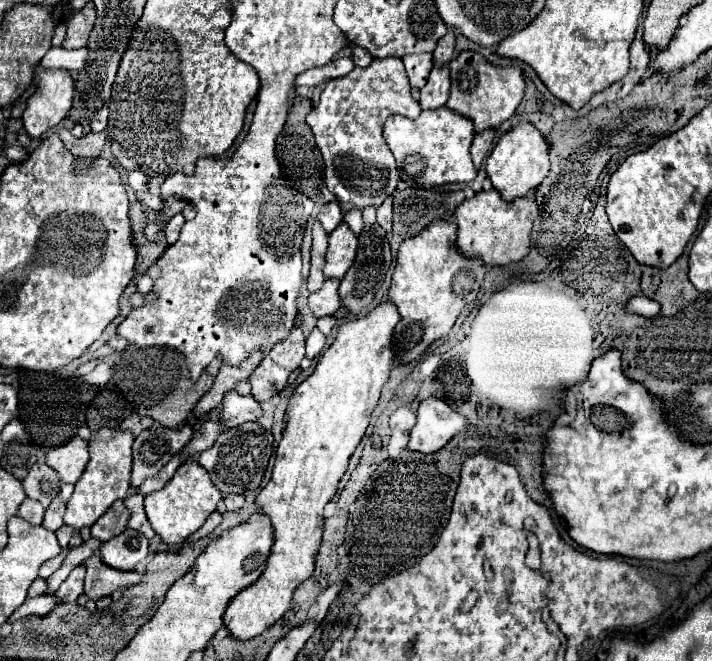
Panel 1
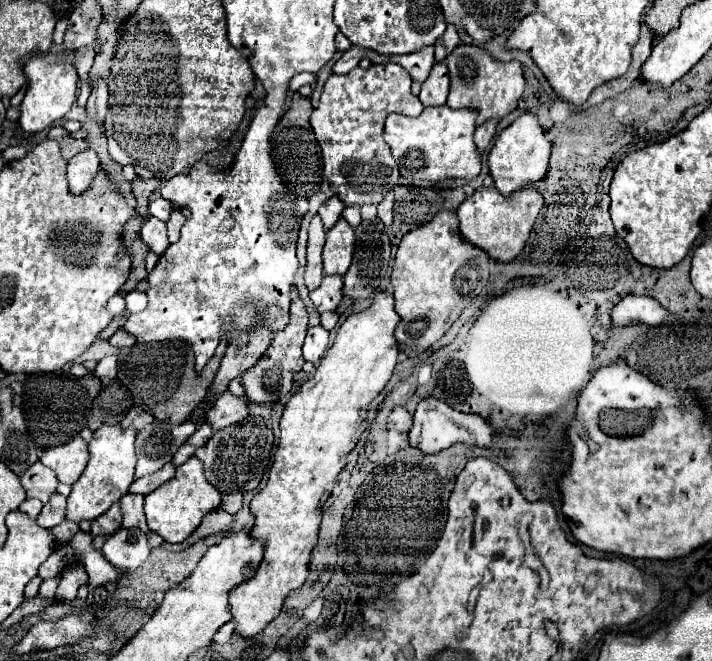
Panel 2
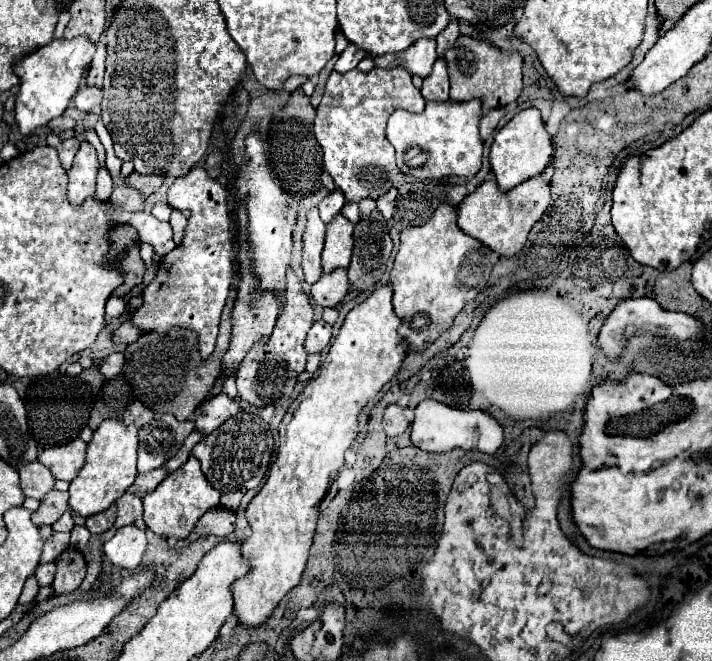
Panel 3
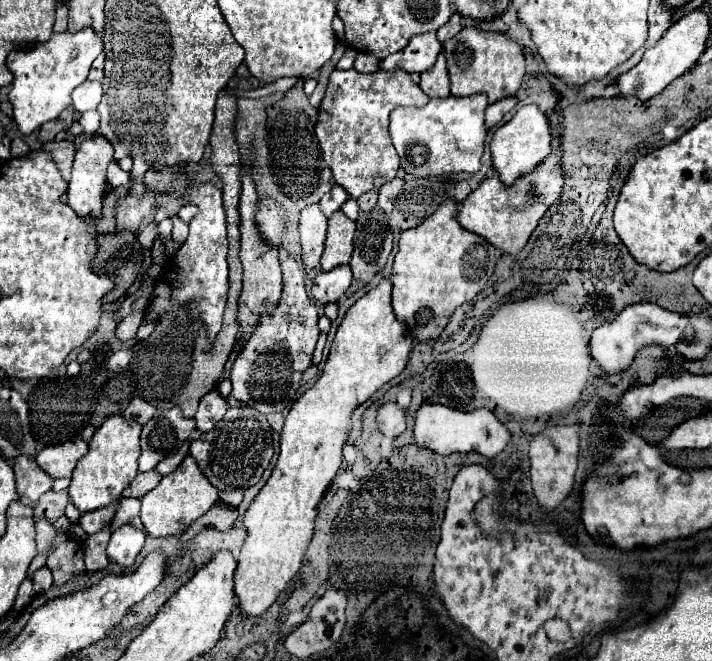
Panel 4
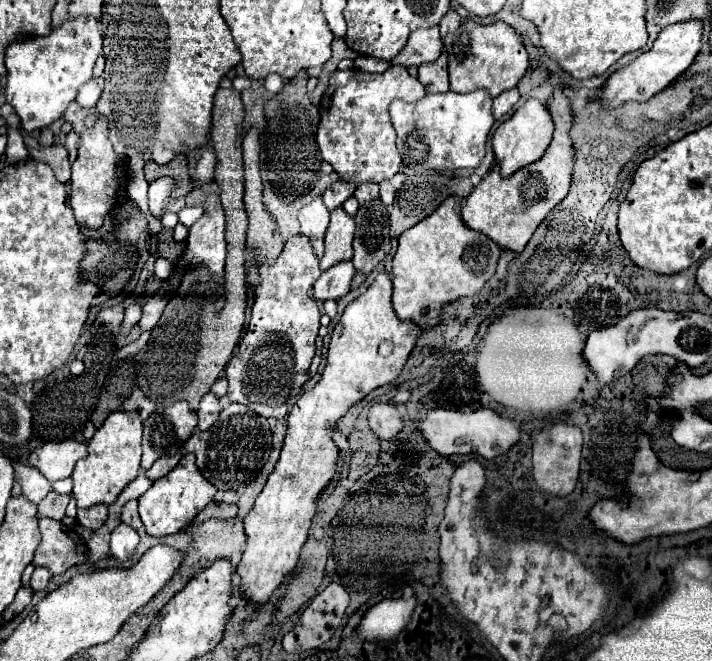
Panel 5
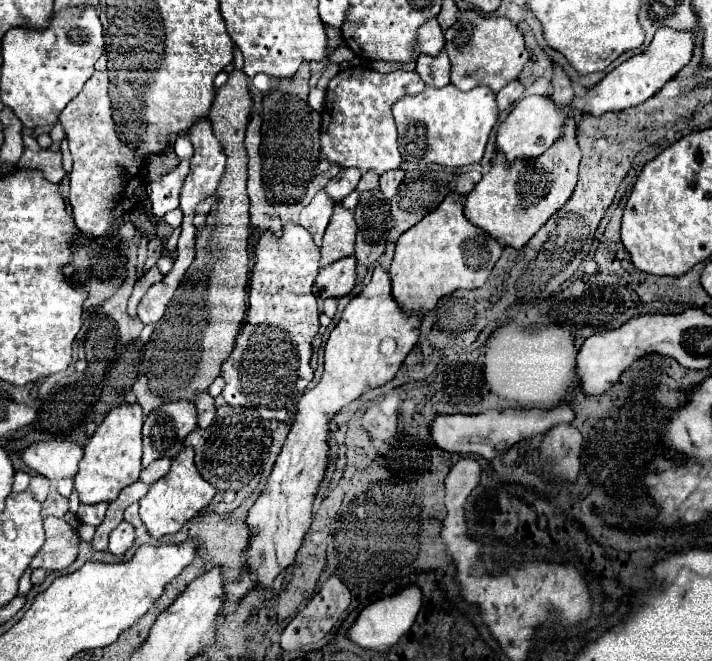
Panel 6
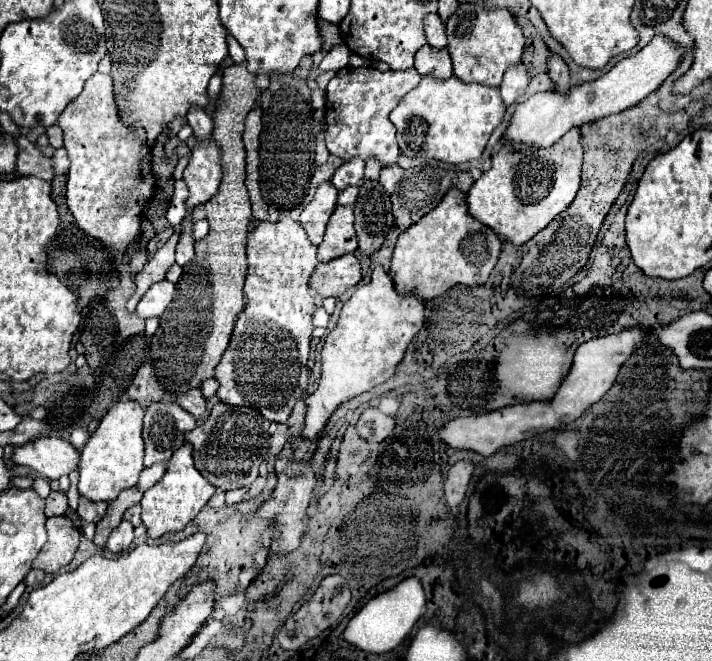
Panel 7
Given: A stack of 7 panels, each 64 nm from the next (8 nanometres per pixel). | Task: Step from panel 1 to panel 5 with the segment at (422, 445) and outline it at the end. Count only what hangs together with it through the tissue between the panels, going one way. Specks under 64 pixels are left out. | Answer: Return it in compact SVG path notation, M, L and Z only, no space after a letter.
M432 408L418 420L418 430L422 432L424 440L442 456L476 452L488 460L504 454L512 444L518 442L520 436L520 426L516 422L498 416L494 410L488 408L480 408L470 414L446 408Z

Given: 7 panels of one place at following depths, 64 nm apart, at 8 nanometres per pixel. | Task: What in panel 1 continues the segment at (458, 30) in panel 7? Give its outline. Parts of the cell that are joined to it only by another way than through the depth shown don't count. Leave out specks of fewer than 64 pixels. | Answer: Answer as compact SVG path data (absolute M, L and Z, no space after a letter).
M462 52L448 64L448 68L452 76L452 92L446 102L446 108L462 114L464 118L470 118L474 122L476 134L488 128L498 128L502 122L514 116L524 96L524 76L518 66L498 68L486 62L476 52Z

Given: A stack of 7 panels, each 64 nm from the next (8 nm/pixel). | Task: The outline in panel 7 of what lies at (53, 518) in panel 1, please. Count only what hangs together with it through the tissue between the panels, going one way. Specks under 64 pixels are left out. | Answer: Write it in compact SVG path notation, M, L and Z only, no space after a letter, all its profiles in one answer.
M54 490L50 492L50 496L46 498L46 516L64 516L68 510L68 500L66 500L66 494Z

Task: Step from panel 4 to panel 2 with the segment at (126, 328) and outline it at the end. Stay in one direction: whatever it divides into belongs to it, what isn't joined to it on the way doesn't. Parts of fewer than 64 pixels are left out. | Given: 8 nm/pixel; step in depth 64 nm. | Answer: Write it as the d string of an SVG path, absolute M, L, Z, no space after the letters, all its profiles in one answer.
M122 328L108 342L112 346L116 346L116 348L124 348L124 346L134 346L136 344L136 340L132 340L132 336L126 336L126 332Z

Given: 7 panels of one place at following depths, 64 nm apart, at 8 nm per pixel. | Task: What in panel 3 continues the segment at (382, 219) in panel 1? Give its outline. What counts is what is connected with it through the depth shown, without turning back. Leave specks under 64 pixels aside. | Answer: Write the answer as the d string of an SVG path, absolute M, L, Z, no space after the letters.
M390 188L384 196L380 196L378 200L378 212L390 220L392 218L392 212L394 212L394 200L396 200L396 188Z

